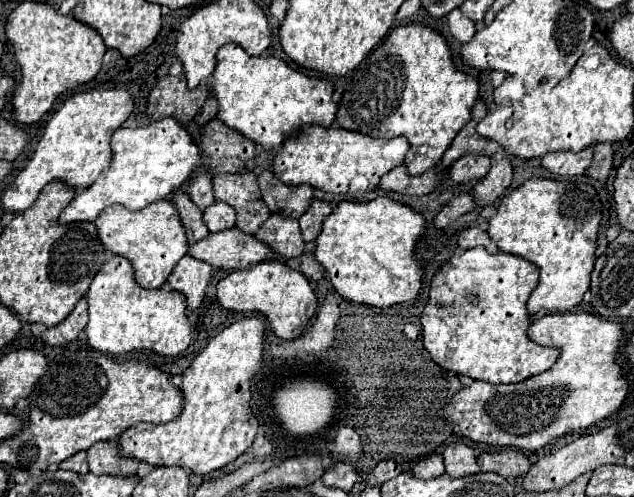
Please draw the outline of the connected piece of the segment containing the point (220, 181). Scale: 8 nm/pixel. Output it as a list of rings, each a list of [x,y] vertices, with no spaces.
[[[225,173],[213,177],[217,201],[225,201],[237,211],[237,227],[255,233],[271,215],[261,199],[255,173]]]

